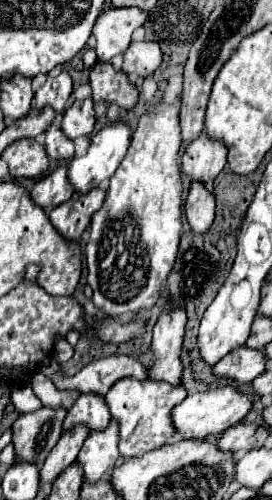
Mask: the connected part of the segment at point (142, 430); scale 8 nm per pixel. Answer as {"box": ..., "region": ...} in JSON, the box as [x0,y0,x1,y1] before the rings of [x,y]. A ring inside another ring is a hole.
{"box":[104,378,186,460],"region":[[[126,378],[118,380],[108,394],[104,396],[106,406],[110,410],[110,416],[114,422],[118,422],[120,428],[120,454],[124,460],[142,456],[154,448],[160,448],[166,442],[164,430],[168,430],[168,438],[174,436],[172,420],[170,420],[170,410],[180,404],[180,400],[186,398],[184,386],[170,386],[166,382],[152,382],[152,380],[136,380],[136,378]]]}

